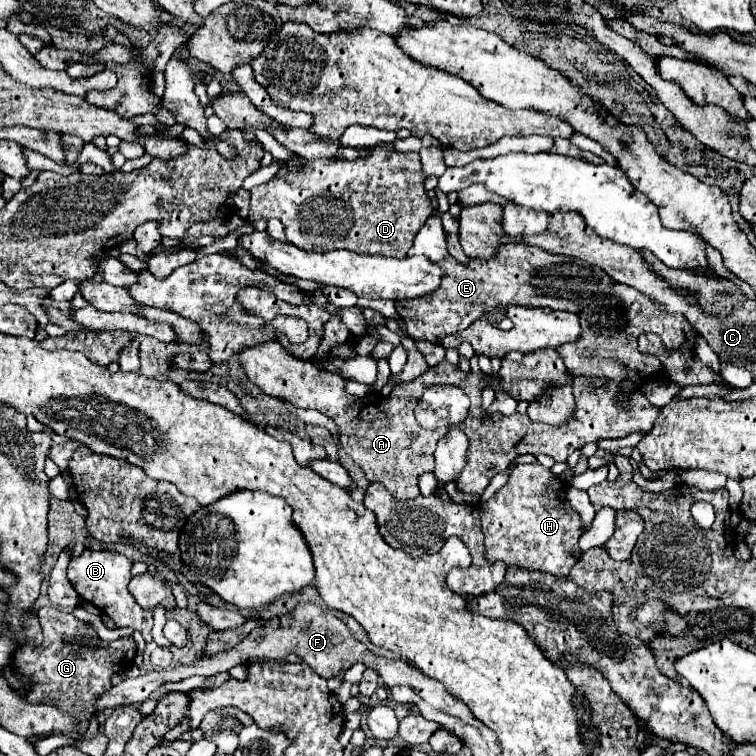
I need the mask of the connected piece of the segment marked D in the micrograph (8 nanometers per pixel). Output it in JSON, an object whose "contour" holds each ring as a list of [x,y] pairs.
{"contour":[[[389,143],[373,147],[367,157],[355,161],[303,159],[291,155],[287,161],[281,161],[275,179],[251,189],[251,219],[279,219],[285,225],[285,239],[305,251],[325,253],[347,249],[369,255],[381,253],[387,257],[405,257],[415,235],[433,213],[423,181],[419,153],[395,153]]]}

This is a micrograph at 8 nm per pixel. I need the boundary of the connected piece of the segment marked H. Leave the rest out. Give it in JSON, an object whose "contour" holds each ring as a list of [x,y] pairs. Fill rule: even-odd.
{"contour":[[[539,463],[517,465],[509,475],[507,485],[479,505],[487,561],[503,561],[505,565],[567,577],[581,557],[577,543],[585,531],[579,513],[567,501],[567,487],[567,481],[561,481]]]}

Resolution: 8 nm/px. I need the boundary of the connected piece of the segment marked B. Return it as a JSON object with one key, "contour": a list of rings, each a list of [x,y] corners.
{"contour":[[[109,550],[104,551],[83,551],[77,559],[73,557],[67,569],[67,577],[71,581],[71,585],[75,587],[75,591],[79,593],[79,597],[83,597],[85,601],[93,603],[95,607],[99,607],[105,615],[109,615],[117,627],[133,627],[139,629],[143,633],[143,639],[147,643],[151,643],[151,627],[153,627],[153,613],[149,609],[143,609],[141,605],[135,603],[133,595],[127,591],[127,585],[131,580],[130,560],[118,552]]]}

